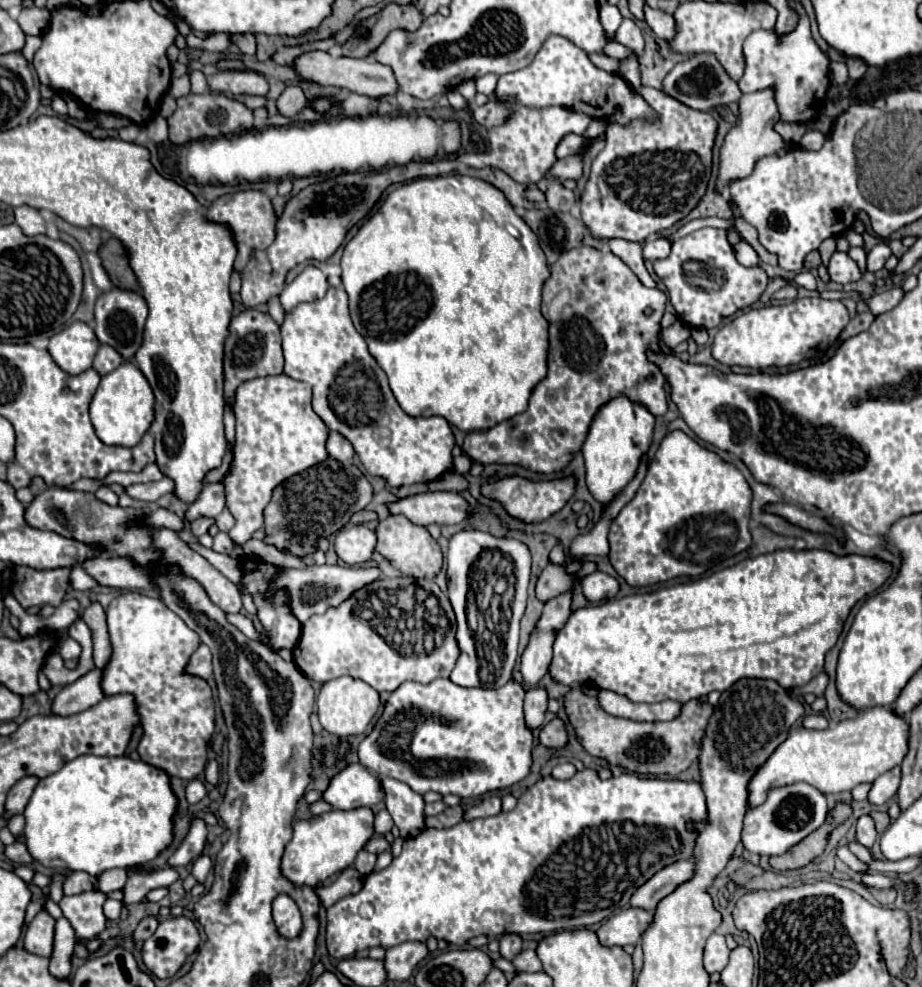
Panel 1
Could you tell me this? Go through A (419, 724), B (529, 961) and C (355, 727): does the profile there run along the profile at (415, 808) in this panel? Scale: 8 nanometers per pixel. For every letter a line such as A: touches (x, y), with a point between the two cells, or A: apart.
A: touches (403, 782)
B: apart
C: apart

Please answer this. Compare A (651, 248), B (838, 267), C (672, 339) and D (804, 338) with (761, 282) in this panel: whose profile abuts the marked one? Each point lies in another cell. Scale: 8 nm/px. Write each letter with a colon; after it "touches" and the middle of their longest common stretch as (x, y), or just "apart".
A: touches (663, 258)
B: apart
C: touches (684, 322)
D: touches (743, 310)

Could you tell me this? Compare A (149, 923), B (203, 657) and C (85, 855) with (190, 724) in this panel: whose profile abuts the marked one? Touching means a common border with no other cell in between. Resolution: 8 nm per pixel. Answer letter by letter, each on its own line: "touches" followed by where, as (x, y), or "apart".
A: apart
B: touches (191, 672)
C: touches (155, 767)

